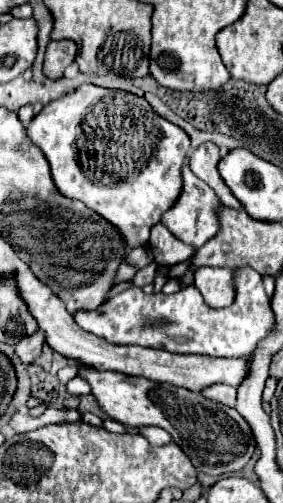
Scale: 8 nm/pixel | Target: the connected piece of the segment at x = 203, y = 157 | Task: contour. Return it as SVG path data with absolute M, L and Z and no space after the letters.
M204 142L192 152L190 168L200 180L204 180L216 192L216 196L220 198L220 202L224 206L232 206L232 208L242 210L242 204L232 196L232 192L228 190L228 186L224 184L224 180L218 174L218 168L216 168L218 160L220 160L218 146L214 142Z

